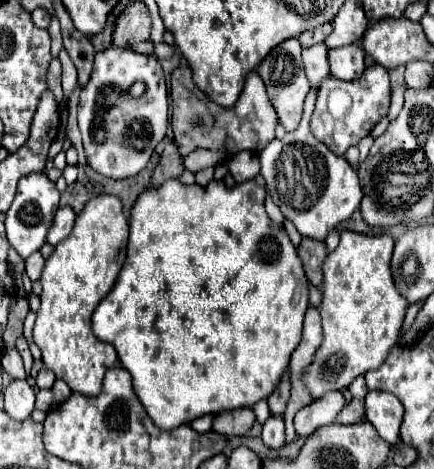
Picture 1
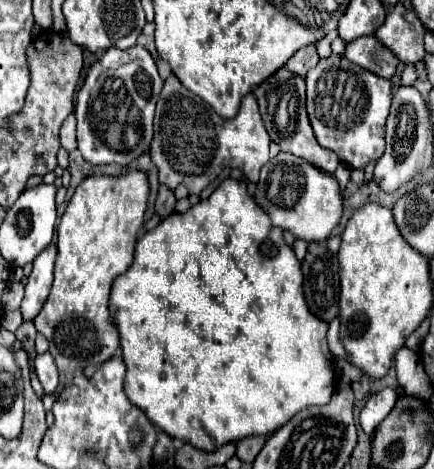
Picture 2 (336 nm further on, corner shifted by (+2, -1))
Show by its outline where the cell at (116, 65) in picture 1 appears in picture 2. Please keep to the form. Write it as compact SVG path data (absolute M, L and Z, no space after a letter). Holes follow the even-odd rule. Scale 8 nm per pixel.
M143 46L129 50L107 50L89 68L77 94L77 144L83 158L91 164L129 166L153 140L153 112L163 88L157 64Z

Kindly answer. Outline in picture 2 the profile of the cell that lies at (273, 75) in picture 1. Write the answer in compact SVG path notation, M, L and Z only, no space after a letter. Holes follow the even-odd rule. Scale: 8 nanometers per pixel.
M281 68L271 78L267 78L263 84L259 84L253 90L253 94L257 98L259 112L263 116L265 128L271 136L271 142L279 144L281 152L295 154L297 158L303 158L303 160L315 164L319 170L323 170L327 174L335 172L335 168L339 166L339 158L331 150L325 150L315 142L311 124L309 124L309 118L305 112L305 80L301 76L295 76L287 68Z

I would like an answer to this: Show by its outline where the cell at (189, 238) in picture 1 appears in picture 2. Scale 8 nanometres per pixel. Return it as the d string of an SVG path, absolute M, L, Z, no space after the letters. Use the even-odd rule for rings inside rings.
M227 178L207 200L201 200L199 204L191 206L185 214L171 214L157 228L145 232L145 236L137 242L133 264L113 282L109 306L121 334L123 362L127 366L125 374L127 398L145 412L153 426L157 426L159 430L167 432L173 438L189 442L191 446L203 452L217 450L227 442L237 442L249 436L269 436L279 426L283 426L283 422L289 422L299 410L327 404L335 390L335 366L326 340L329 324L315 318L315 314L307 310L307 302L303 298L301 264L295 258L293 248L285 244L283 230L271 226L267 212L261 210L249 196L245 182Z

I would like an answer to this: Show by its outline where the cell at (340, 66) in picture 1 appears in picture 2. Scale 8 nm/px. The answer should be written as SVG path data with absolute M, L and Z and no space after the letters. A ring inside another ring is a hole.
M373 34L371 36L361 36L359 40L353 40L347 44L345 56L359 64L365 70L371 70L373 74L391 80L395 76L395 70L399 66L399 60L391 50L387 50Z

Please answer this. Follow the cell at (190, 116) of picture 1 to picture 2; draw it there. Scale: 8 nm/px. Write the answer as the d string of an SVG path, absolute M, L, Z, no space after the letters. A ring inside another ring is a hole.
M171 74L165 80L165 86L159 94L157 110L155 110L155 136L151 142L151 160L159 168L159 182L171 190L175 190L179 184L185 184L189 194L201 194L207 184L215 180L215 176L221 174L223 168L241 168L249 182L259 180L259 170L263 164L269 162L269 134L263 126L257 102L253 94L247 94L241 102L239 114L233 120L219 120L219 114L211 110L211 106L189 92L175 74Z

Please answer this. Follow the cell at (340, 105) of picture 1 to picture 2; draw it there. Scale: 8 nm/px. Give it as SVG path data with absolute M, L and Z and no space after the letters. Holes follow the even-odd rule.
M331 54L305 76L307 114L317 142L333 150L353 170L365 168L385 150L385 120L391 106L391 82L351 64L345 56Z

